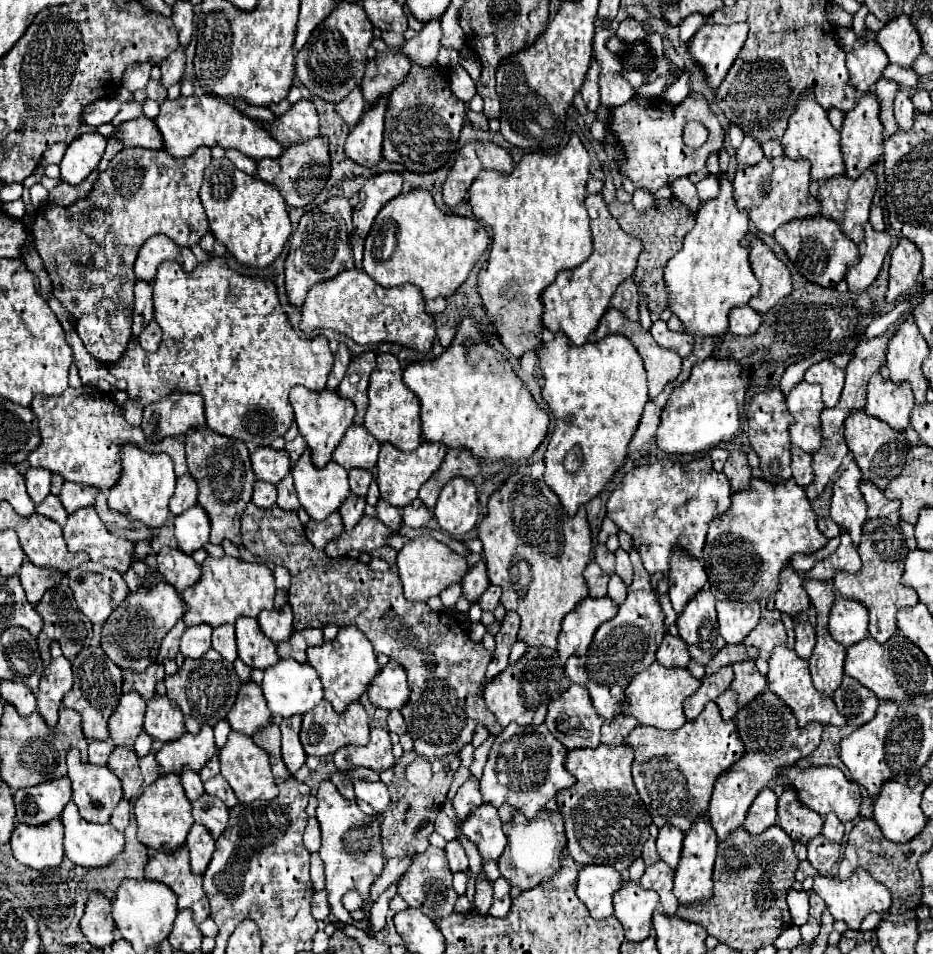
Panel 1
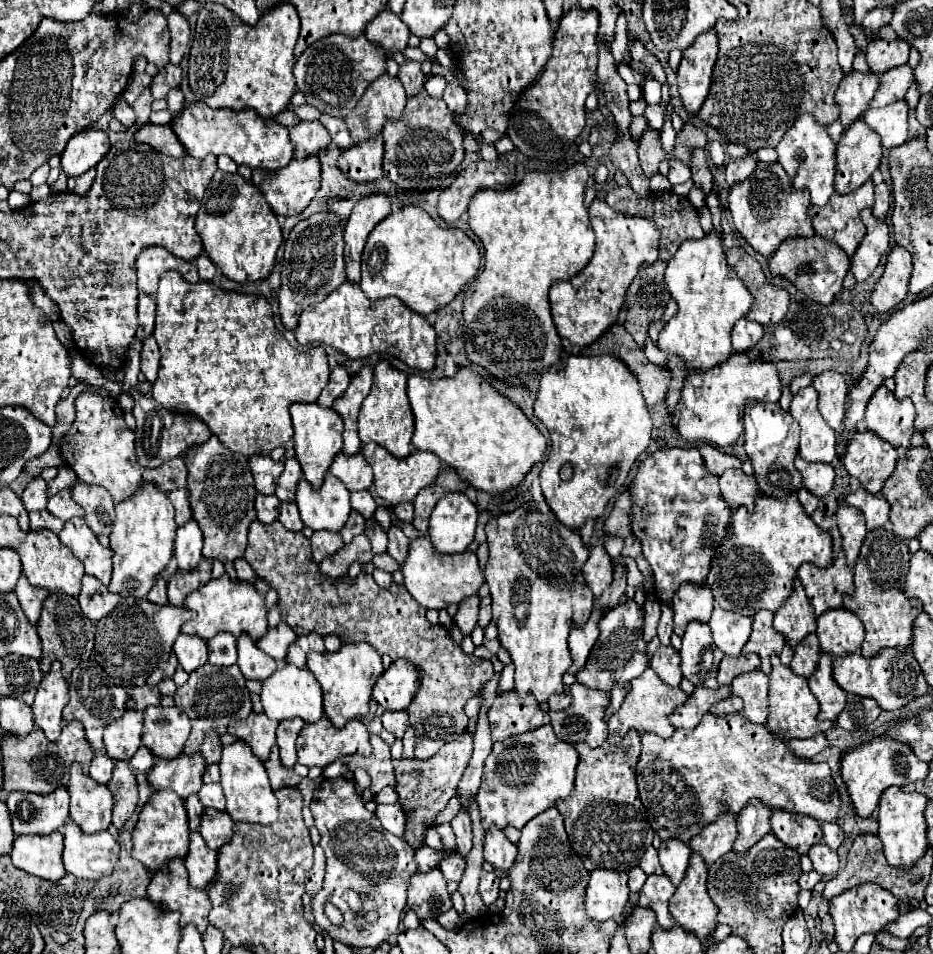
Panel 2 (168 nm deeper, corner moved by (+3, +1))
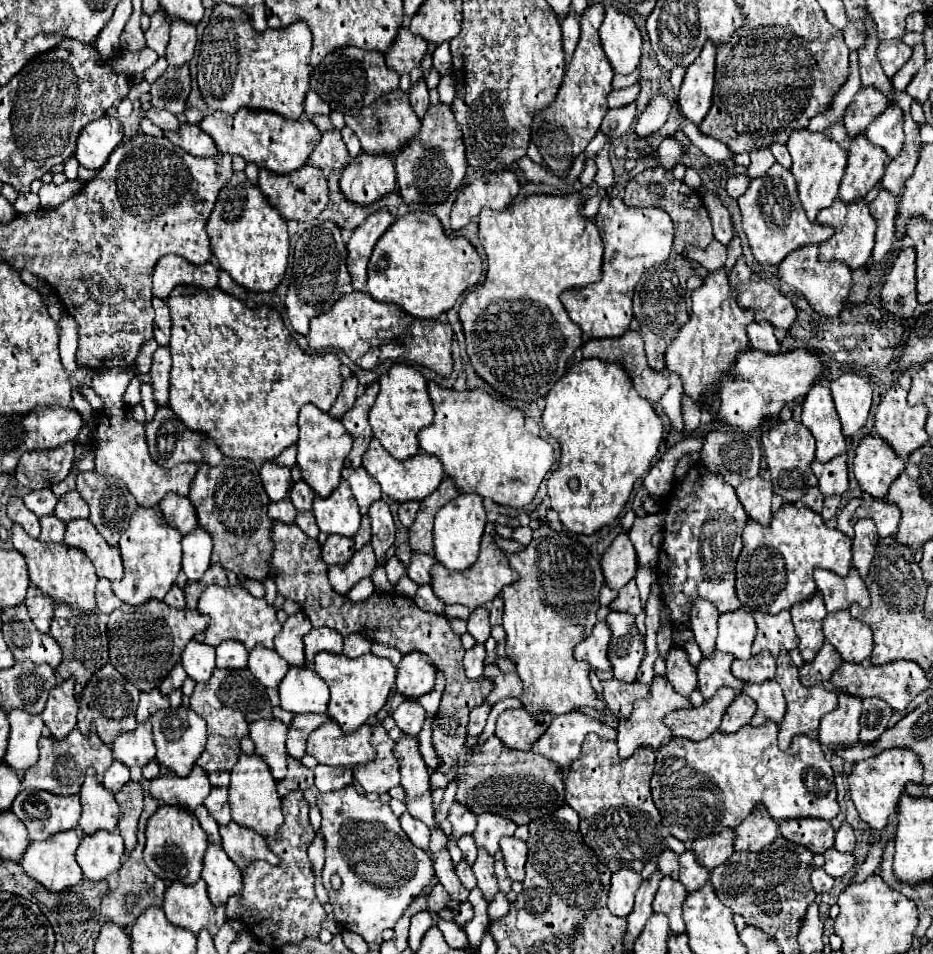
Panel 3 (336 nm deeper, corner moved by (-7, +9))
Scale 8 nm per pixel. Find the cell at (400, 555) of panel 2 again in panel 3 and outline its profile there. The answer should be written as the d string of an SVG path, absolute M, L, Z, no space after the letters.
M411 552L411 562L407 568L407 576L417 582L417 584L429 584L429 570L433 566L433 556L431 554L419 554L419 552Z

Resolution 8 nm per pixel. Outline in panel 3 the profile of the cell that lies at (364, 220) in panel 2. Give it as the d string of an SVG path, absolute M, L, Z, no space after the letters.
M381 208L379 212L367 216L363 224L359 224L353 230L351 240L347 242L347 268L351 274L351 282L355 290L365 290L367 284L367 264L371 250L375 242L381 238L381 234L395 222L389 208Z

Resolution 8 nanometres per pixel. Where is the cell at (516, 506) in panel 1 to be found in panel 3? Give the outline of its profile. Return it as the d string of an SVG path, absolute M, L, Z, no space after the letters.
M547 520L539 522L539 528L533 530L533 540L525 550L519 550L515 554L507 554L511 568L519 574L519 580L505 586L501 592L501 598L505 602L505 614L503 614L503 628L507 632L507 656L517 664L517 674L523 682L523 694L521 700L525 704L525 710L531 714L539 712L551 712L551 714L567 714L581 706L591 706L597 710L605 710L603 700L597 698L589 684L589 664L577 662L573 656L573 648L579 640L589 636L593 630L597 618L595 612L601 606L599 604L599 590L605 584L601 562L591 554L589 548L585 548L573 534L553 530Z

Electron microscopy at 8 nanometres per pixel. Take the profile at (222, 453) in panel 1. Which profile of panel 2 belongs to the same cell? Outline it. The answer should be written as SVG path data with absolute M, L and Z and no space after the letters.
M217 436L207 440L207 444L199 444L199 448L191 448L185 456L187 464L187 490L189 504L193 510L193 518L199 524L205 546L203 556L219 562L235 562L243 558L247 546L247 530L255 516L255 488L253 476L249 470L249 460L225 448Z

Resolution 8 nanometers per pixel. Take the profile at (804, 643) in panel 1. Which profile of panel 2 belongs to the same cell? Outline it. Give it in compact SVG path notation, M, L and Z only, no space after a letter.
M811 634L807 636L807 640L803 640L803 644L799 644L799 648L795 648L791 670L803 678L811 678L811 674L817 668L817 662L819 662L819 640L815 634Z

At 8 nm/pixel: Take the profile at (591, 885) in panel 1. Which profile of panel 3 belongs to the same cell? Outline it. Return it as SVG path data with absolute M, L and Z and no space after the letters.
M623 868L613 872L611 890L607 896L607 908L617 916L627 916L633 910L633 894L641 884L641 876L635 870Z

